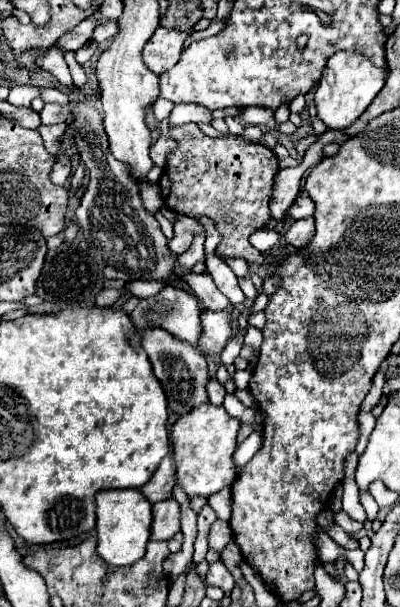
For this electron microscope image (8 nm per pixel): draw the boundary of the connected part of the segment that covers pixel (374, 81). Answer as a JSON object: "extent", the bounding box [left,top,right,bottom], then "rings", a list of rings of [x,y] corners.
{"extent":[316,52,384,130],"rings":[[[336,52],[322,74],[322,80],[318,82],[316,88],[316,108],[318,108],[318,118],[330,128],[330,130],[342,130],[348,128],[376,98],[376,94],[384,86],[384,68],[374,66],[368,58],[356,52]]]}

